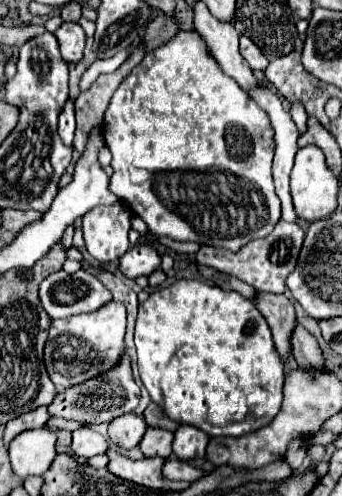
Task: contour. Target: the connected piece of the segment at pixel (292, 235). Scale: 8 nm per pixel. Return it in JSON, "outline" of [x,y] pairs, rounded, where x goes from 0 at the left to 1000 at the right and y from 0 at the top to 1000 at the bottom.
{"outline":[[[819,446],[789,474],[778,474],[772,482],[731,486],[725,494],[713,494],[690,510],[678,510],[667,502],[620,498],[620,494],[591,494],[573,510],[573,526],[585,534],[626,538],[632,546],[649,546],[661,554],[696,558],[696,563],[719,567],[725,575],[749,579],[749,587],[760,587],[760,591],[772,591],[772,587],[778,591],[830,591],[836,587],[830,567],[854,550],[854,542],[865,538],[865,522],[871,522],[883,486],[889,486],[889,466],[871,450],[854,454],[854,450]]]}

